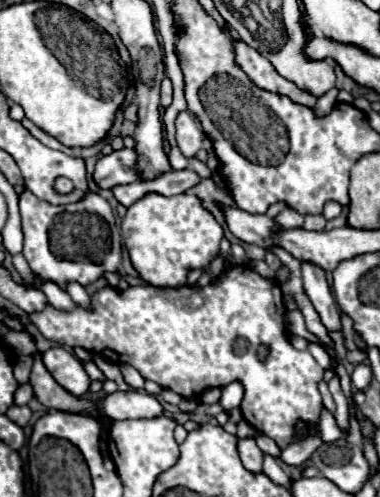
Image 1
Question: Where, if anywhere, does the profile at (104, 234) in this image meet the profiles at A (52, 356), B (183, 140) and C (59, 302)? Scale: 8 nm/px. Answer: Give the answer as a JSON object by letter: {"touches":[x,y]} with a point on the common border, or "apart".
{"A":"apart","B":"apart","C":{"touches":[54,283]}}

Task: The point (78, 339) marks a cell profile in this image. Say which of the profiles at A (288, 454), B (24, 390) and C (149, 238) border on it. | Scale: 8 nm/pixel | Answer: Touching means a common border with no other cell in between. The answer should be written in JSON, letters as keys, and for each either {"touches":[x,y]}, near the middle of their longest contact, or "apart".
{"A":{"touches":[293,441]},"B":"apart","C":{"touches":[165,287]}}

